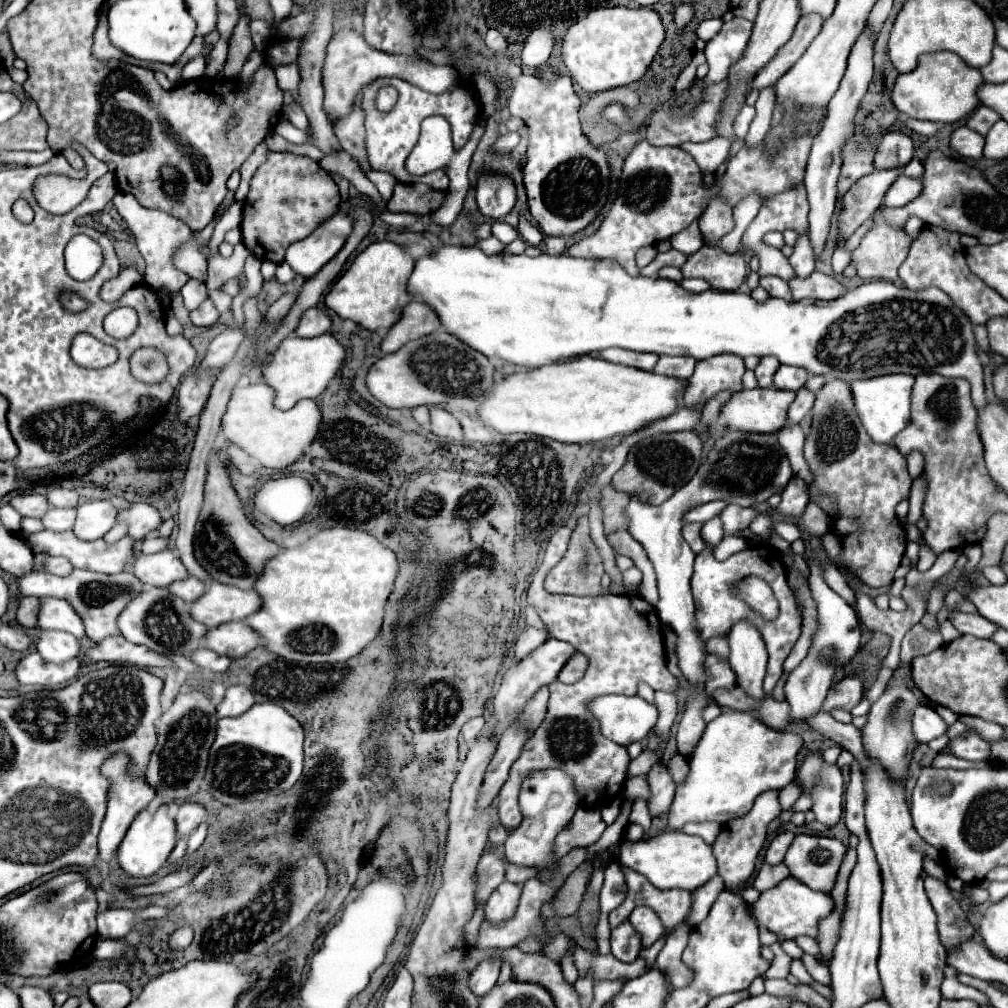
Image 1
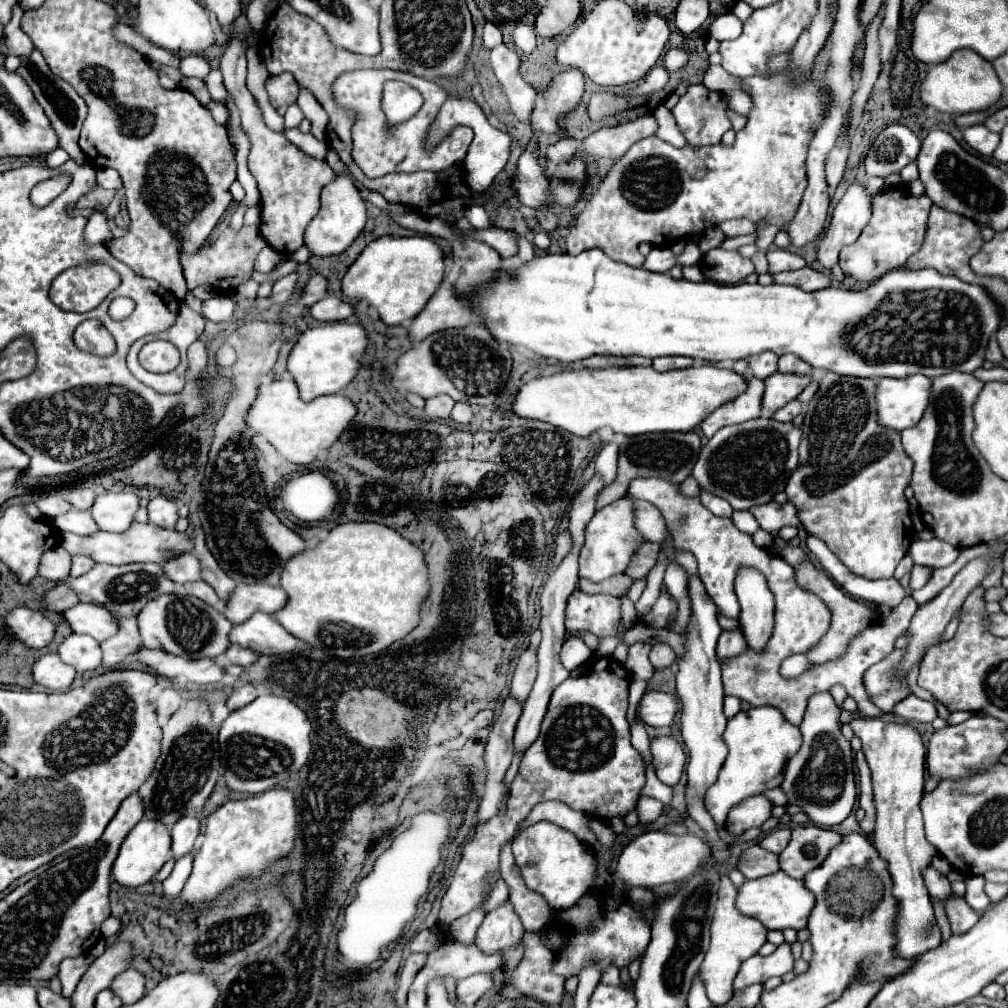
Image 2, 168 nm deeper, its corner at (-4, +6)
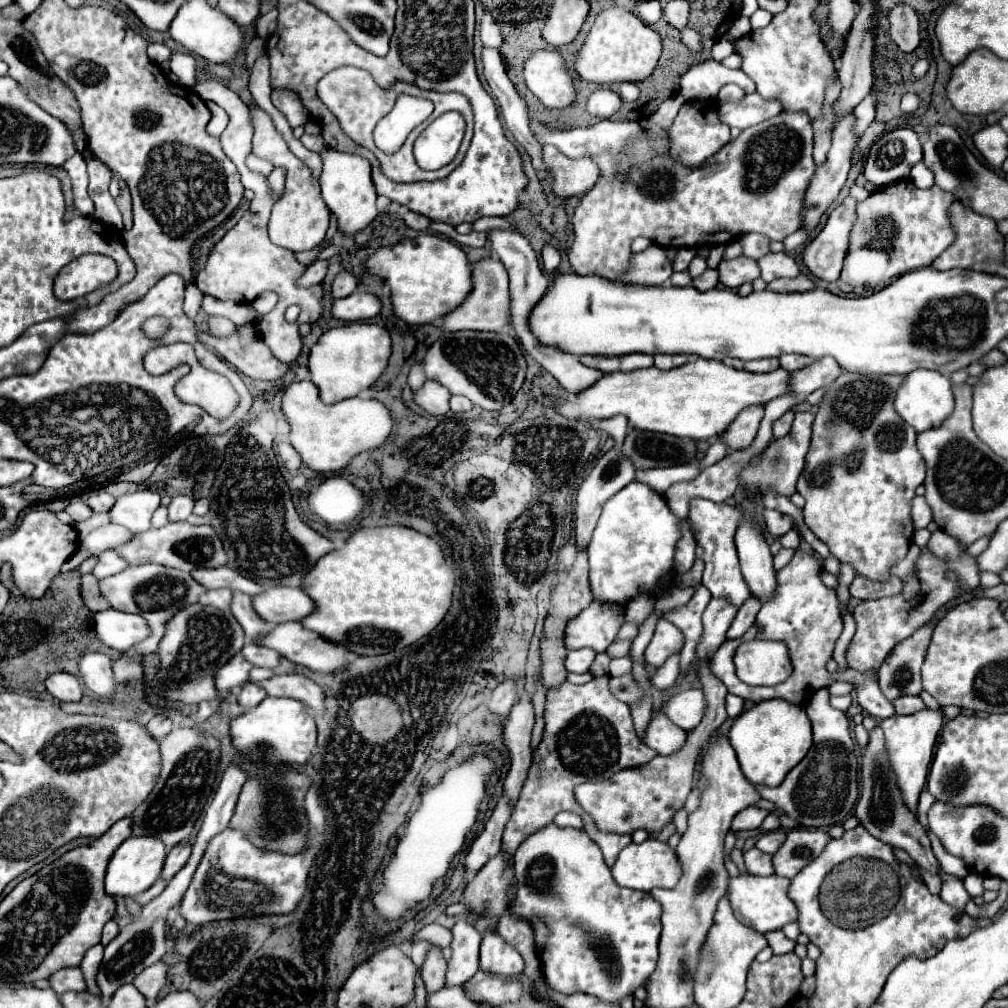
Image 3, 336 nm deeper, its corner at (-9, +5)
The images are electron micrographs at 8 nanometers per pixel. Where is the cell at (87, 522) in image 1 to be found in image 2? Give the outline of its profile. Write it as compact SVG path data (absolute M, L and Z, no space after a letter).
M132 492L118 494L102 494L96 498L90 508L92 518L106 532L126 532L130 524L134 524L134 516L140 508L140 498Z

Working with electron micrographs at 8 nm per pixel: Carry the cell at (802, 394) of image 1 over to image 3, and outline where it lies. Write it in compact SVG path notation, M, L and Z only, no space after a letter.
M787 411L781 419L777 419L777 421L773 423L773 437L783 437L783 435L787 435L787 431L789 431L791 425L793 425L793 417L795 417L795 413L793 413L793 411Z

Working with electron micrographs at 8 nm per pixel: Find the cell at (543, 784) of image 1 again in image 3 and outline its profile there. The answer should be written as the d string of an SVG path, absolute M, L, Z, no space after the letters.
M551 823L531 833L515 851L515 877L519 881L517 899L509 909L523 913L523 917L531 921L545 977L555 991L565 995L583 991L603 1001L621 1003L627 993L645 985L657 961L657 941L661 935L659 903L653 901L649 893L621 889L605 865L601 849L585 831Z

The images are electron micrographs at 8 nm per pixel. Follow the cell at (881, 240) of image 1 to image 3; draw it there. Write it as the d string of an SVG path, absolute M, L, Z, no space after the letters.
M899 181L895 185L887 185L883 189L877 189L869 195L869 199L865 199L863 203L859 203L857 207L857 223L855 229L851 231L851 245L843 263L843 271L841 271L841 281L849 283L849 285L889 285L893 279L897 279L899 275L911 271L911 269L919 269L919 267L927 267L935 257L939 257L939 253L943 253L943 249L947 249L947 245L951 245L951 239L955 237L951 231L951 223L947 217L947 207L953 203L951 193L941 191L937 185L931 189L917 189L911 181Z

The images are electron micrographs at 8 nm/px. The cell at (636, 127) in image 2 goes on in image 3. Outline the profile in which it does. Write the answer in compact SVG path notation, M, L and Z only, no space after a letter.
M545 145L543 159L545 159L545 165L549 167L551 191L559 197L573 197L577 193L585 193L597 181L599 167L589 155L571 159L559 153L555 147Z

